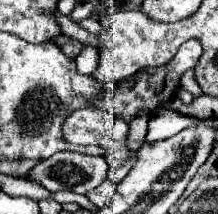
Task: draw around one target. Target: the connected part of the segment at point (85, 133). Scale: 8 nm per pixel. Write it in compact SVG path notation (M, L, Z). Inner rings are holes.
M97 108L75 110L63 124L65 140L73 144L101 144L109 150L109 168L119 168L127 156L127 132L129 126L115 114Z

